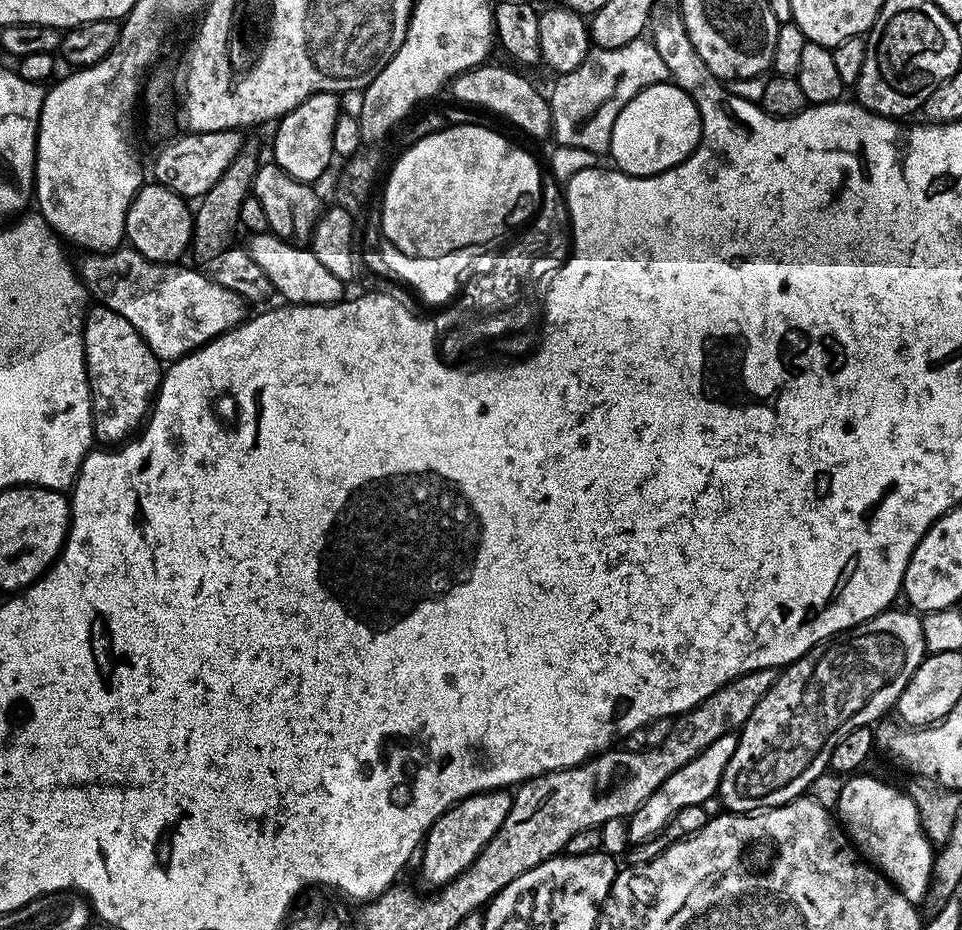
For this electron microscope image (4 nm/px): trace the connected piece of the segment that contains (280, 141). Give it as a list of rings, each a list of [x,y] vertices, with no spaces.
[[[319,92],[306,102],[294,106],[275,125],[276,137],[272,140],[271,159],[290,178],[301,180],[304,184],[312,184],[328,168],[328,163],[334,160],[332,155],[332,139],[334,138],[335,123],[338,122],[342,107],[341,97],[334,92]]]

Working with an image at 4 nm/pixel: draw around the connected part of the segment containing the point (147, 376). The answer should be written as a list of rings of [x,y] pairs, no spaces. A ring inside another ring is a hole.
[[[92,306],[87,309],[82,320],[84,334],[84,366],[88,370],[88,389],[92,392],[92,431],[97,441],[108,446],[116,446],[129,439],[145,423],[160,388],[162,361],[150,350],[143,340],[122,318],[122,314],[114,314],[114,310],[103,306]]]

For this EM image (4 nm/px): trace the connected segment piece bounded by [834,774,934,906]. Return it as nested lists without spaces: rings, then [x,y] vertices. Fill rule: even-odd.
[[[852,774],[840,788],[836,796],[835,815],[839,823],[848,834],[848,839],[856,845],[865,860],[873,865],[877,872],[881,872],[885,878],[910,903],[920,906],[928,900],[928,889],[934,879],[934,845],[923,832],[922,822],[919,820],[919,812],[915,808],[915,802],[908,796],[907,791],[895,788],[876,776],[864,776],[865,774]]]

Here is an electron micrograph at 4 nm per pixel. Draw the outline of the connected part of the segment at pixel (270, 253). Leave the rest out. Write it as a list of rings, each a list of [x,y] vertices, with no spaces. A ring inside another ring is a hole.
[[[256,234],[247,241],[248,253],[262,266],[266,278],[270,278],[275,295],[289,304],[337,304],[345,299],[345,281],[330,274],[318,258],[314,258],[311,247],[297,246],[295,243],[280,240],[271,234]]]

